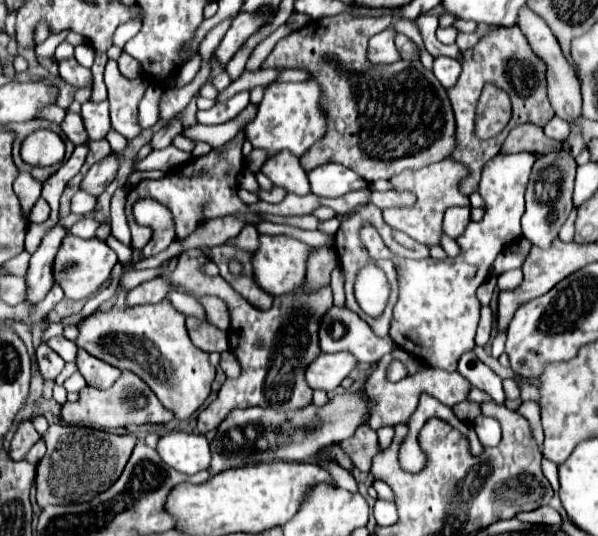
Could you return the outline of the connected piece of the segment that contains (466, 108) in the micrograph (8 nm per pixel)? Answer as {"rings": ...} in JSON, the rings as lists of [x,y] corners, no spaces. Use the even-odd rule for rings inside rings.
{"rings":[[[507,28],[507,32],[491,32],[485,38],[481,38],[481,42],[475,48],[469,48],[469,50],[463,52],[463,64],[461,66],[463,66],[463,72],[461,72],[457,84],[447,90],[451,104],[453,104],[455,120],[457,120],[457,148],[453,150],[451,160],[469,168],[469,176],[465,176],[459,182],[459,190],[463,194],[471,194],[479,186],[483,166],[487,164],[487,160],[491,160],[493,156],[497,156],[501,152],[501,146],[503,146],[511,128],[525,124],[525,122],[535,124],[535,126],[545,126],[547,120],[551,120],[555,112],[553,112],[553,108],[547,100],[545,64],[543,64],[543,60],[539,60],[531,52],[527,38],[513,28]],[[487,82],[493,82],[495,86],[503,88],[511,96],[513,118],[499,136],[489,138],[489,140],[479,140],[479,138],[473,136],[475,104],[479,100],[483,84],[487,84]]]}

